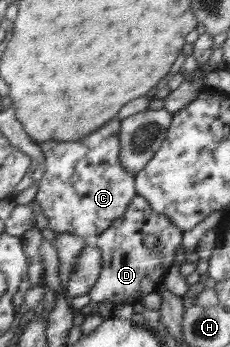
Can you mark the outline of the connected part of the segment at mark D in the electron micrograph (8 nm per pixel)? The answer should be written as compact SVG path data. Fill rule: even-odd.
M136 195L121 218L116 219L106 231L93 240L101 253L102 270L88 296L96 303L108 300L116 306L130 304L138 307L139 301L145 296L156 293L160 281L164 280L168 269L175 262L176 250L182 246L183 231L170 217L156 212L146 197ZM145 234L158 237L158 248L148 250L142 246Z

